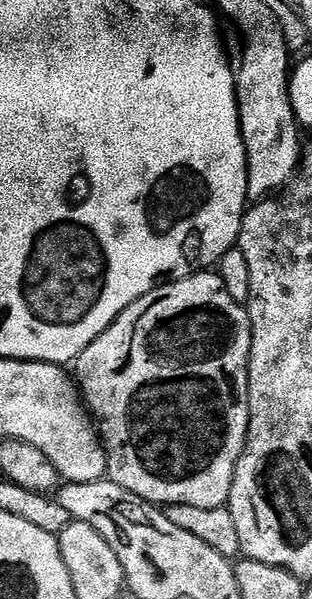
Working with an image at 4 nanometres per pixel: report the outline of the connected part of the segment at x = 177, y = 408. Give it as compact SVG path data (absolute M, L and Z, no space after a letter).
M212 270L195 272L194 275L181 280L161 282L145 296L126 306L126 310L118 314L116 321L106 330L102 330L102 334L98 334L98 338L94 338L94 342L90 342L90 346L86 346L86 350L82 350L82 354L74 362L74 379L88 411L92 413L100 440L104 443L104 453L108 459L107 479L122 486L122 490L130 490L130 494L138 494L138 498L157 506L181 504L202 506L202 510L225 507L234 482L234 470L242 458L248 437L248 363L251 345L252 323L247 307L230 298L222 278Z

